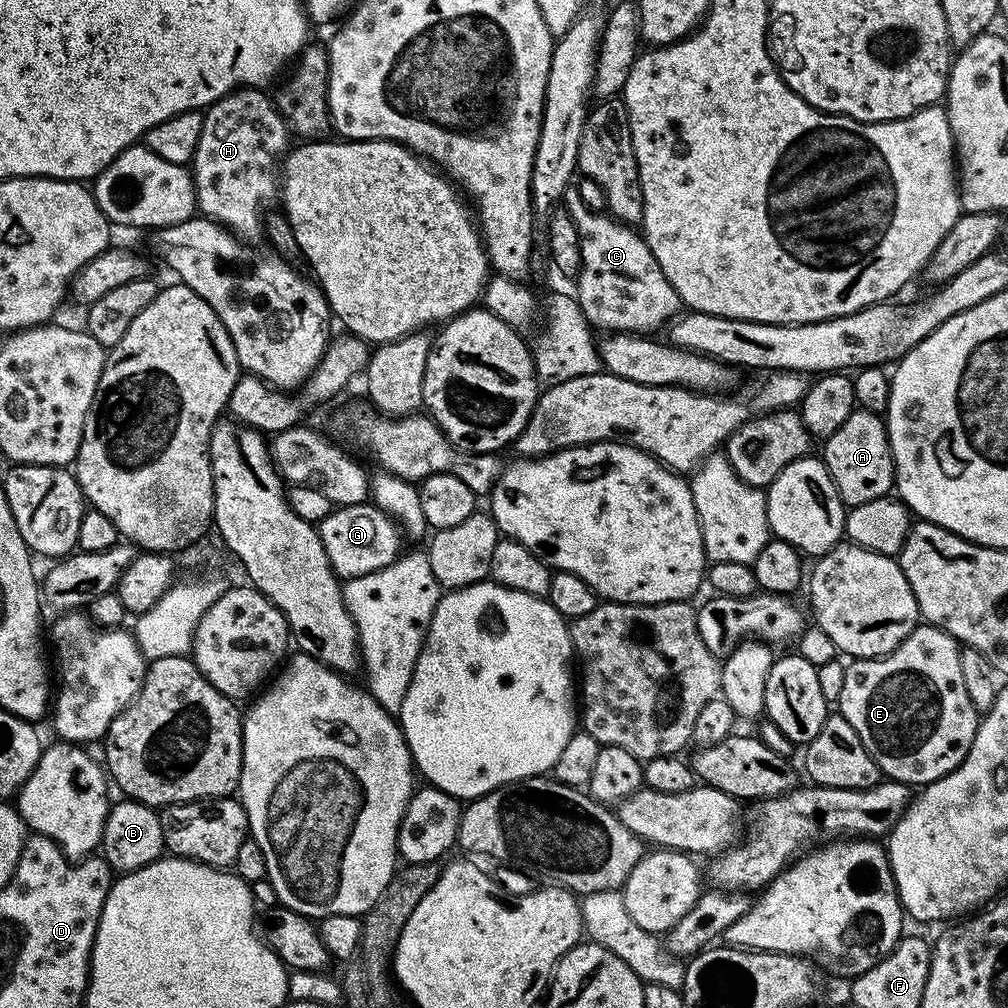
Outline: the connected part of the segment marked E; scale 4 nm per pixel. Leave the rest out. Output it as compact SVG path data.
M921 623L890 654L873 660L853 659L847 665L839 715L854 726L862 746L887 779L909 786L933 784L966 758L978 713L966 694L960 649L953 636Z

